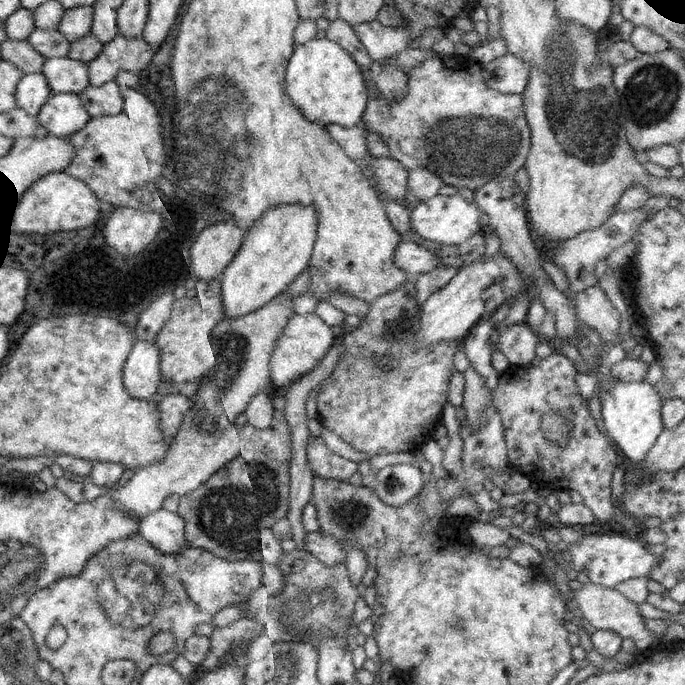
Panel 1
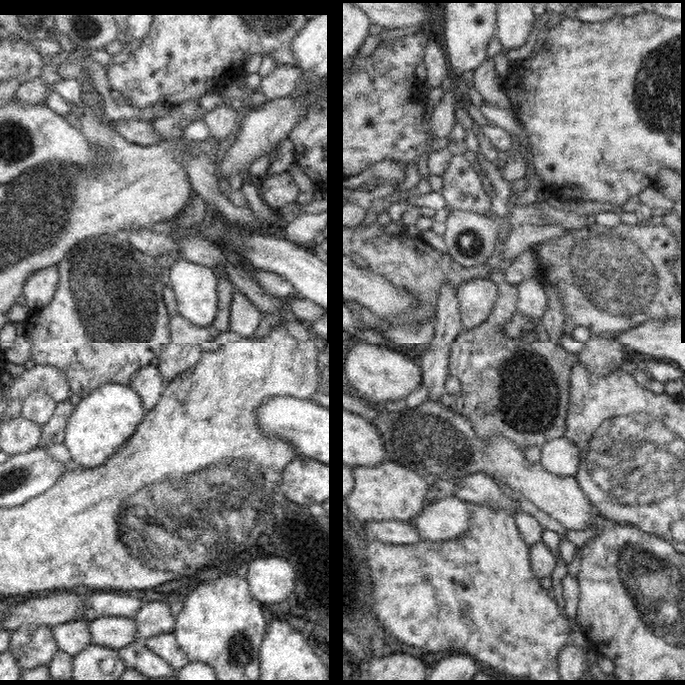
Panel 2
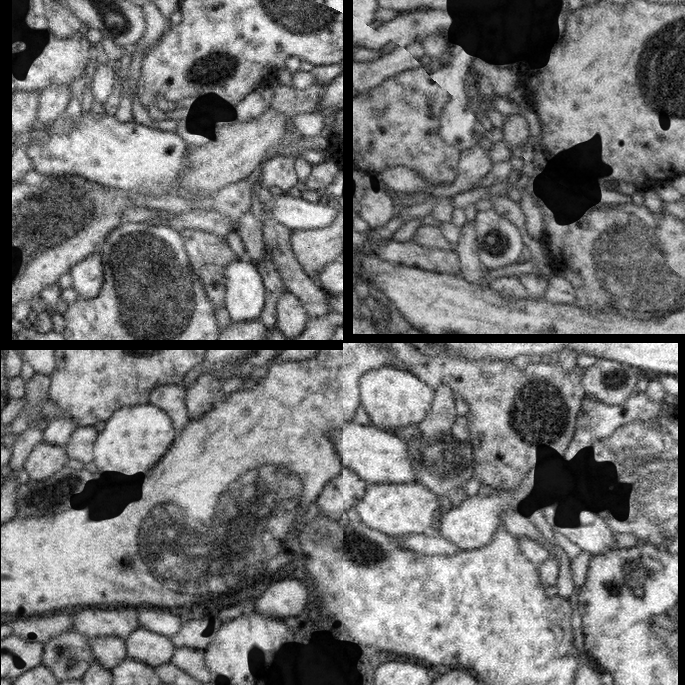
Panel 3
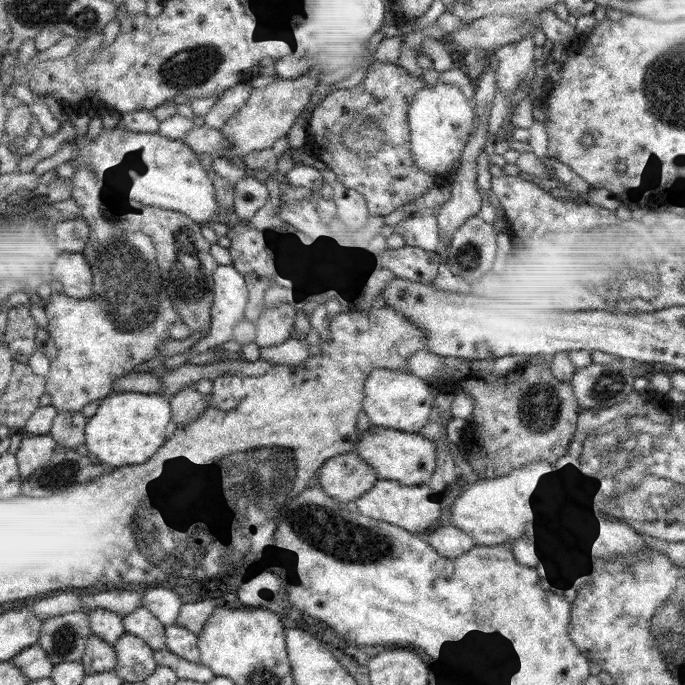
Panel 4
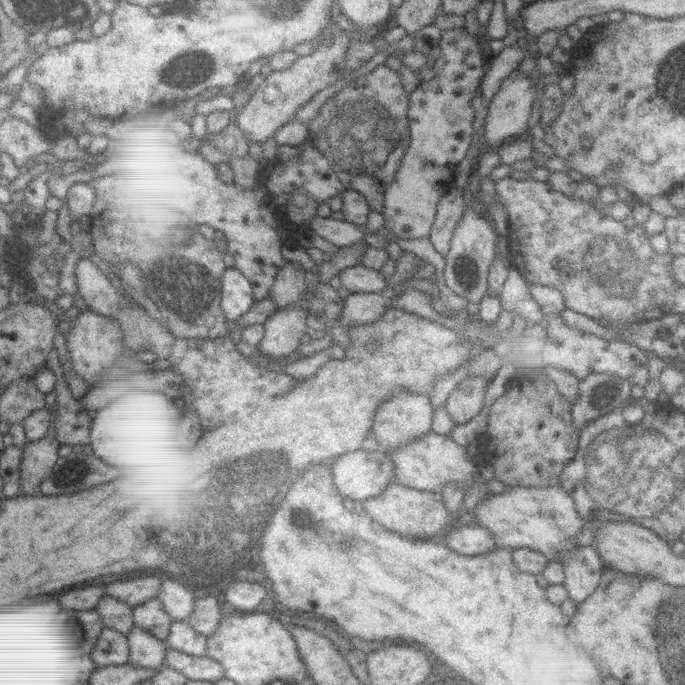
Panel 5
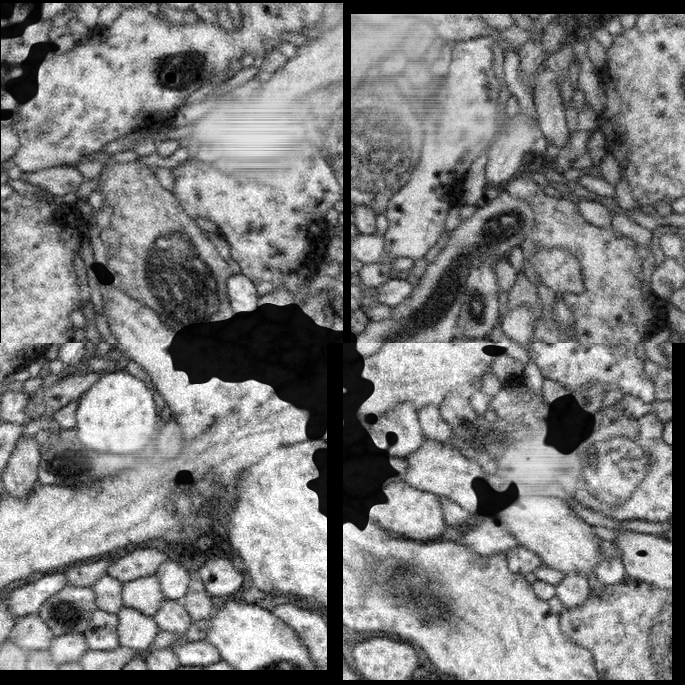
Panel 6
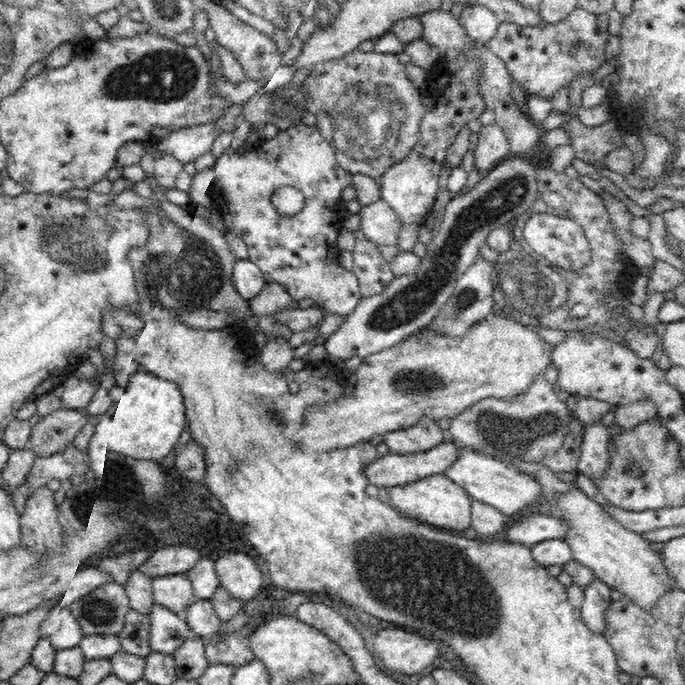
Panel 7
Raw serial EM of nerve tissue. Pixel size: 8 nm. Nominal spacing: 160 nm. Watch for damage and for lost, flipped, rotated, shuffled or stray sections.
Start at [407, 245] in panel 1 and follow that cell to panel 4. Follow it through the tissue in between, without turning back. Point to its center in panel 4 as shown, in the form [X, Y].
[275, 325]

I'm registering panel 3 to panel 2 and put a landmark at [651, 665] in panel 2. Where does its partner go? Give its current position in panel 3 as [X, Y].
[656, 678]

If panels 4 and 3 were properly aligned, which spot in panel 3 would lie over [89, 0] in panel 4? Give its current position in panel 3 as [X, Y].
[112, 4]

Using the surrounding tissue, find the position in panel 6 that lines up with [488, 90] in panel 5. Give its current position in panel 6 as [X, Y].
[496, 104]

